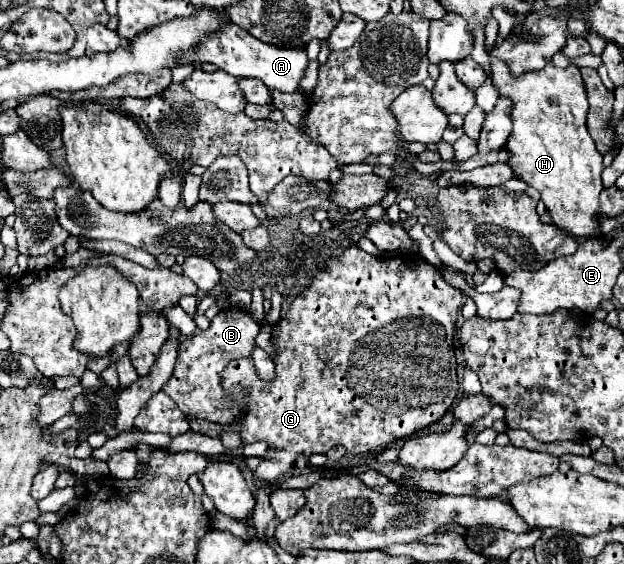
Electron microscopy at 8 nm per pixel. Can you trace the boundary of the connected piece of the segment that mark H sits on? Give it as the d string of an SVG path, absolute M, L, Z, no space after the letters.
M491 56L489 62L493 88L499 98L509 98L513 102L509 110L513 132L505 144L509 154L507 164L513 170L513 178L523 180L541 194L541 202L551 214L553 224L565 232L577 238L601 234L597 208L599 192L603 190L603 156L597 154L593 138L589 138L585 128L589 102L579 68L575 64L557 68L549 58L541 70L513 76L507 62Z

